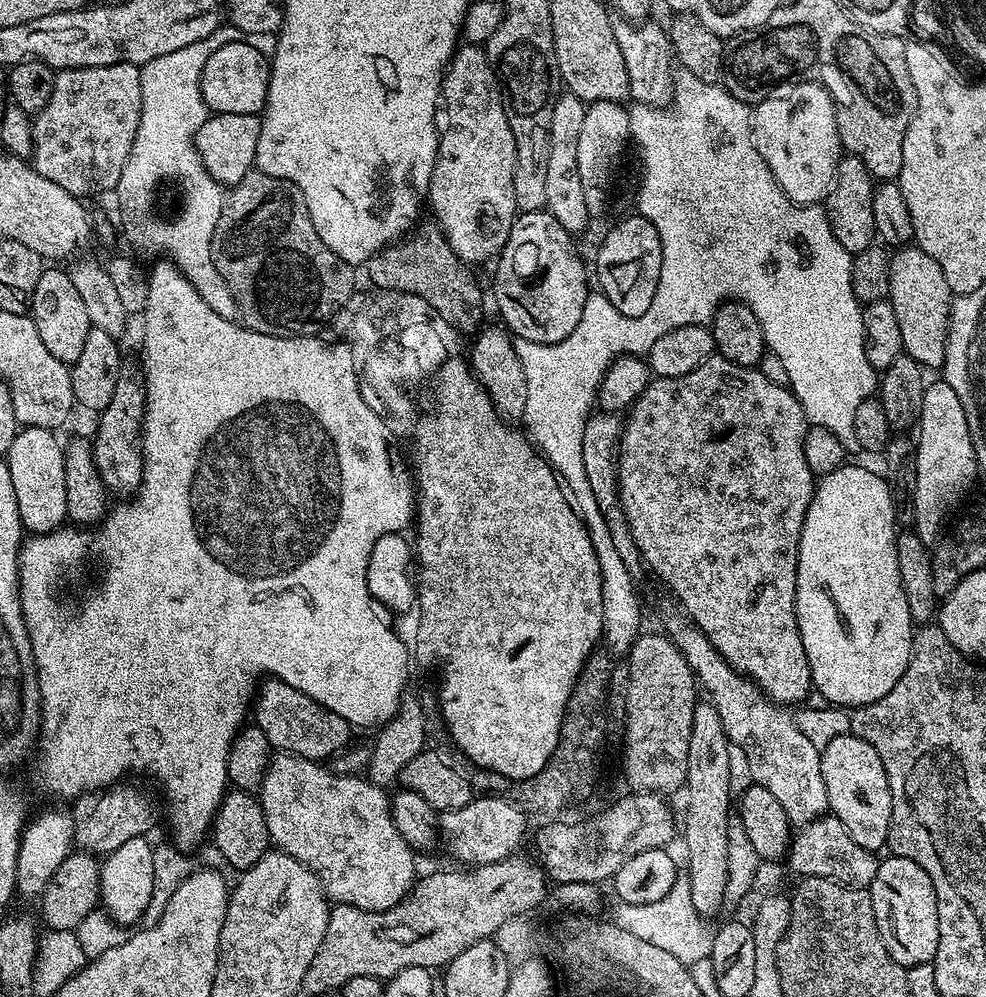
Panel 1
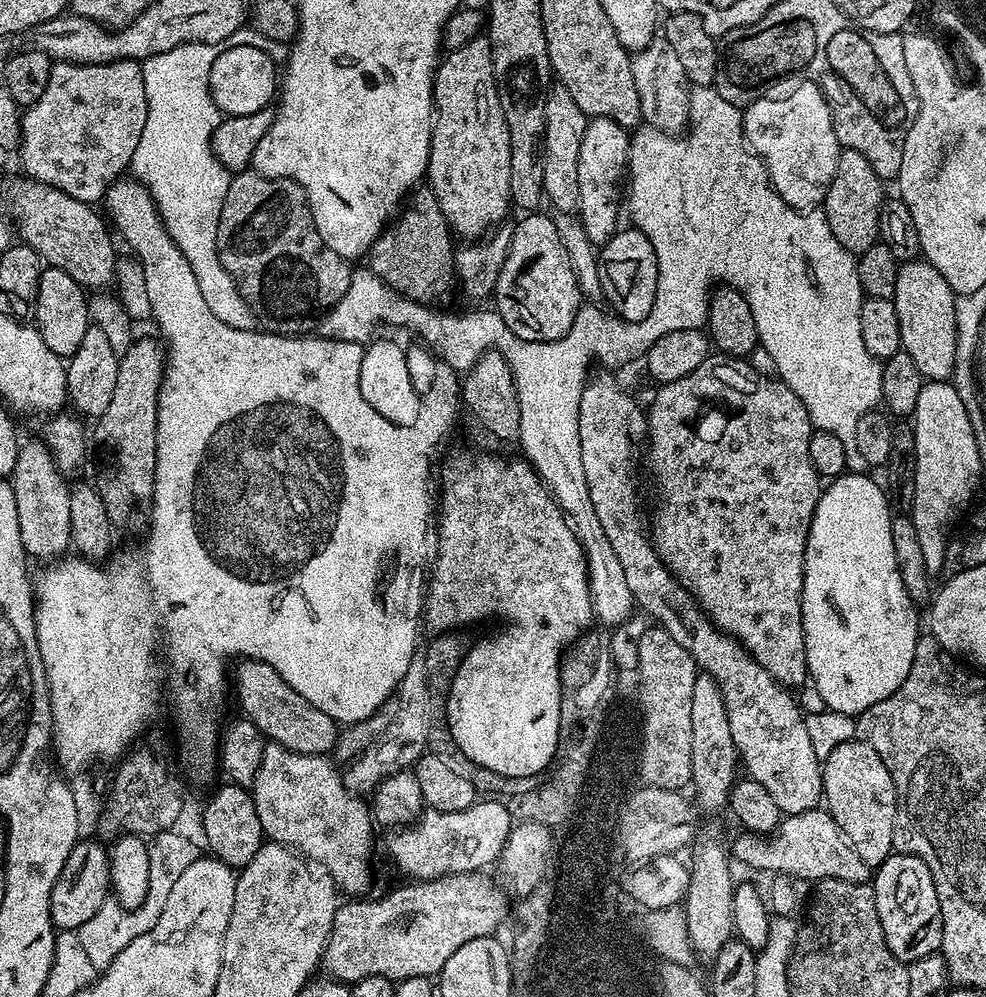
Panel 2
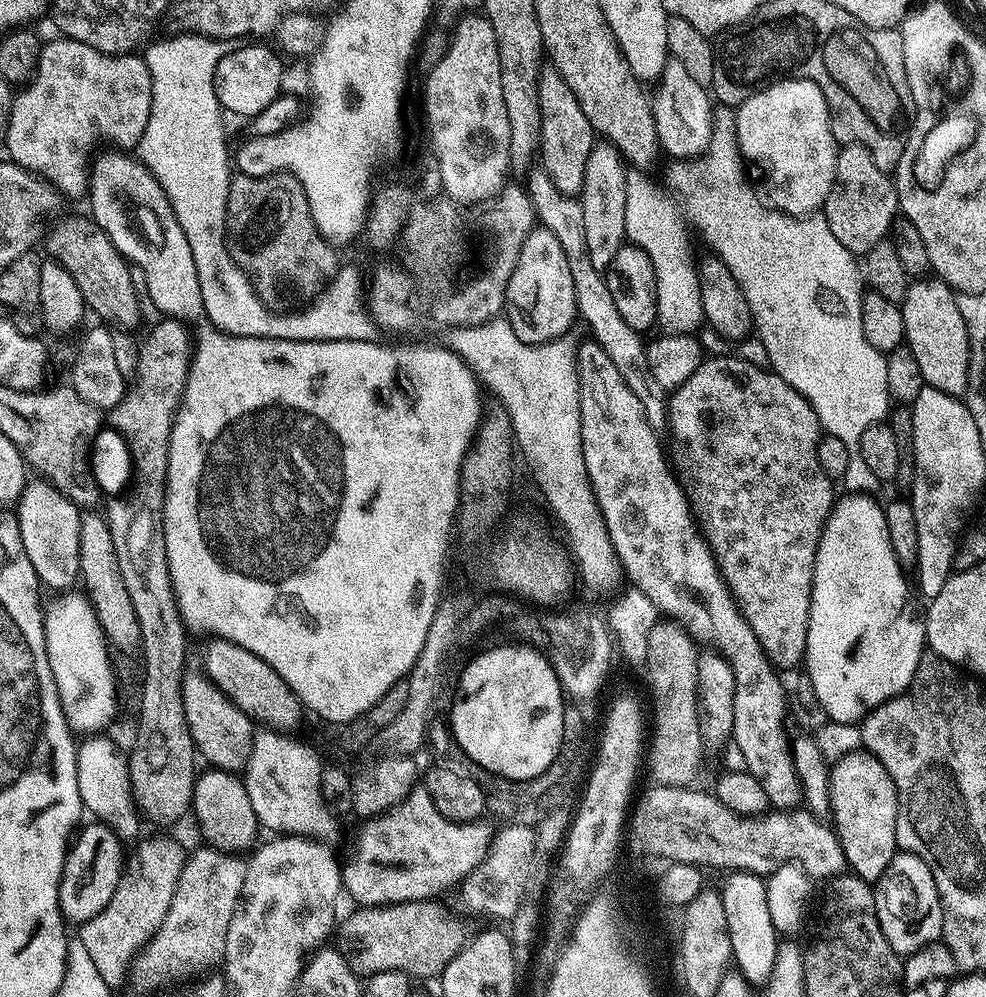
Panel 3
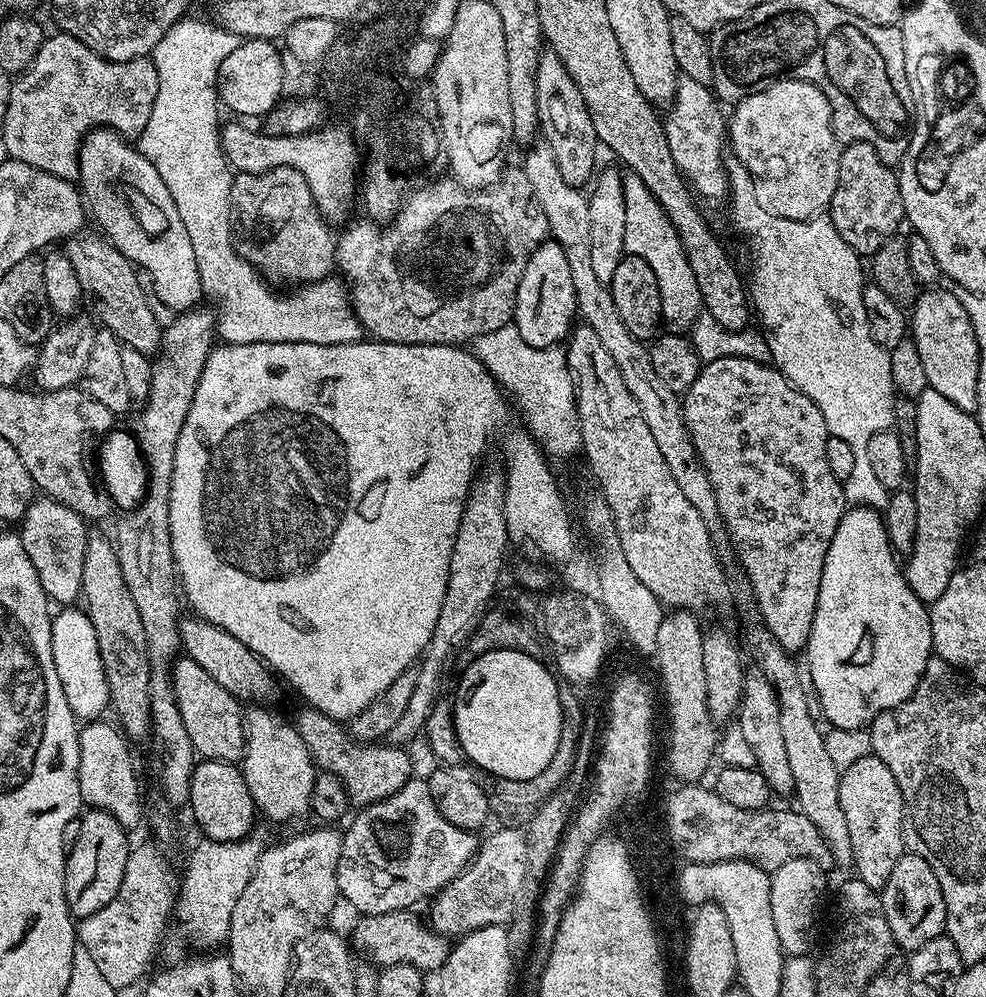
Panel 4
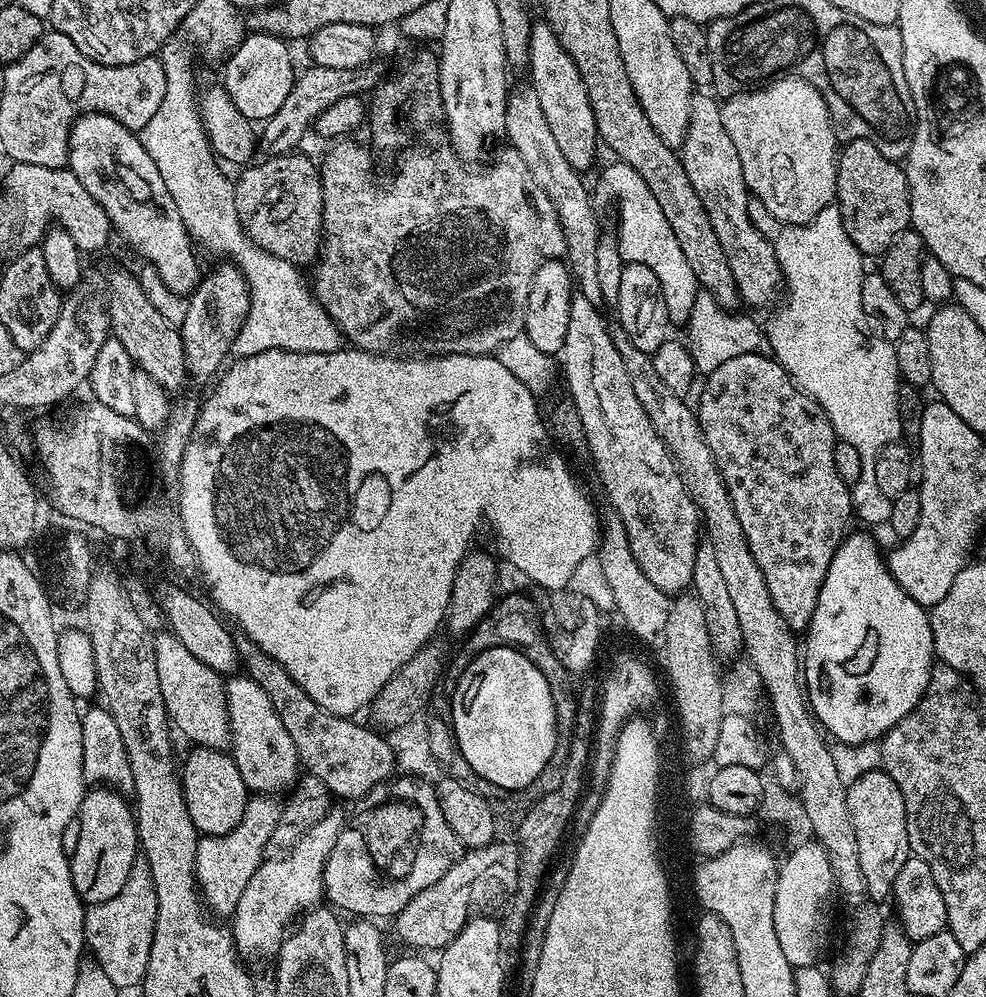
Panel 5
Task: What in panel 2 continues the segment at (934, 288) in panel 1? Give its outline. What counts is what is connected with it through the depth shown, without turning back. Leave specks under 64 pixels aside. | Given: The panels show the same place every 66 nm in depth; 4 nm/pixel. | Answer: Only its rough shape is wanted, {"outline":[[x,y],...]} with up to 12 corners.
{"outline":[[927,260],[897,267],[900,346],[925,381],[952,379],[956,298]]}

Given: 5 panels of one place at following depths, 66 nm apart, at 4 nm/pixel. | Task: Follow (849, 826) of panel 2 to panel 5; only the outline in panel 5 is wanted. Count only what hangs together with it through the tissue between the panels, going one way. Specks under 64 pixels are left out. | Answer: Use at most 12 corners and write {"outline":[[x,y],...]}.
{"outline":[[877,770],[847,785],[866,896],[887,901],[906,866],[906,802]]}

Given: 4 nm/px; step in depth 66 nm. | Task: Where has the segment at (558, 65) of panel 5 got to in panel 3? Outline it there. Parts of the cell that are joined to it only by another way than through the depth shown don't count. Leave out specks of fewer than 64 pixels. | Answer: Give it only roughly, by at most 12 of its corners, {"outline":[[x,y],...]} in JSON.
{"outline":[[540,70],[542,170],[579,197],[594,133],[574,90]]}

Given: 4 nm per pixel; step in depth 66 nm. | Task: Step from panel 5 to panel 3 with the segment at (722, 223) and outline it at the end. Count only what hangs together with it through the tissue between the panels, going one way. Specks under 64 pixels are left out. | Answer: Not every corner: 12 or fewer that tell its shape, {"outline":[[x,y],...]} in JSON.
{"outline":[[669,59],[651,97],[660,147],[696,158],[712,137],[705,85]]}

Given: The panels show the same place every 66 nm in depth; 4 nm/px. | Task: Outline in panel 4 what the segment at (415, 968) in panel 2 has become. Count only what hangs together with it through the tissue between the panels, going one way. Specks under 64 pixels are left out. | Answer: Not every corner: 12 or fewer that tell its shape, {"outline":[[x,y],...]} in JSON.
{"outline":[[415,911],[361,915],[356,944],[376,966],[443,968],[449,937]]}

